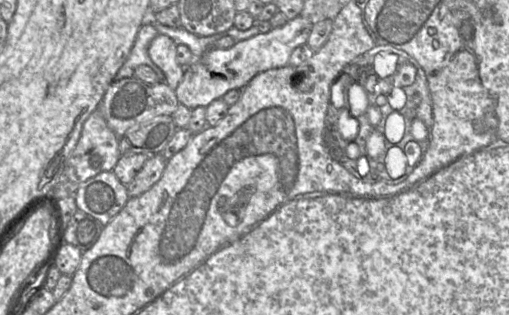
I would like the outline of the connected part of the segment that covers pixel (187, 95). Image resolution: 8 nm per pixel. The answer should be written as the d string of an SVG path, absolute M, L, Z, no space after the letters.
M297 16L281 27L238 41L228 49L210 48L184 67L183 78L175 89L179 103L191 110L200 106L206 108L212 101L222 98L229 90L244 89L257 74L289 65L292 51L307 43L313 25L307 18Z

